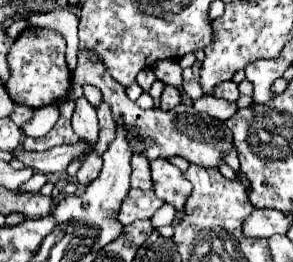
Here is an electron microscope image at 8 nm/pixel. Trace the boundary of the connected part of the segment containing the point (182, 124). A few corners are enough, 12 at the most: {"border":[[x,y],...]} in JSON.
{"border":[[78,50],[74,84],[100,88],[134,154],[216,168],[222,120],[178,104],[142,110],[100,56]]}

